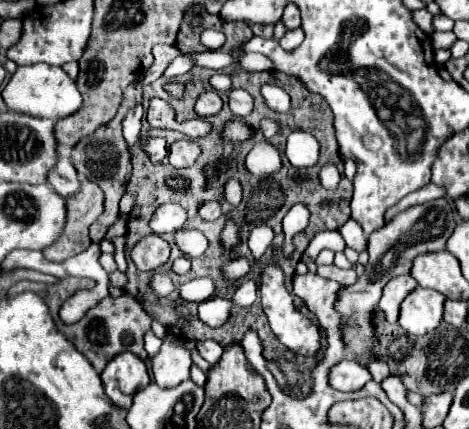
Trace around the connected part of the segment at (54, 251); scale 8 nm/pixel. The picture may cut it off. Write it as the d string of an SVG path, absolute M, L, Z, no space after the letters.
M82 182L82 190L68 198L68 218L64 232L52 246L42 253L47 260L64 261L78 252L84 252L90 246L88 226L104 212L104 194L90 182Z

